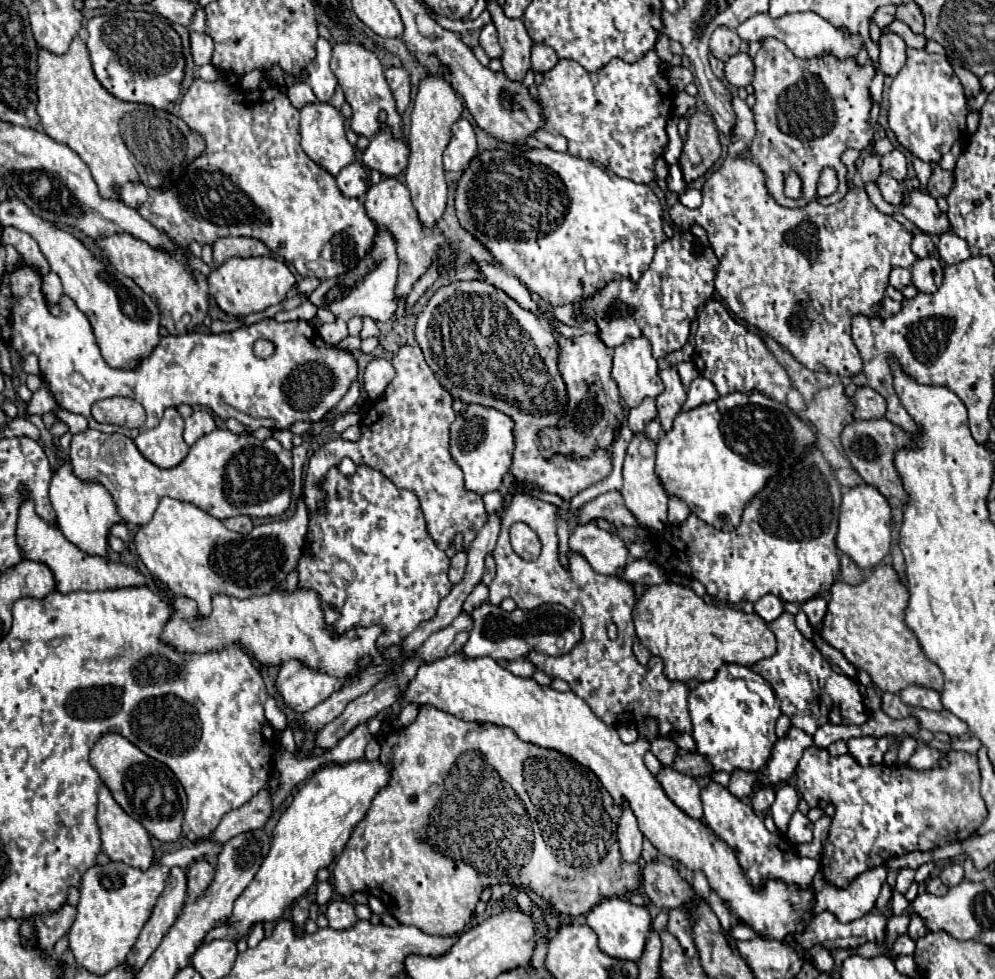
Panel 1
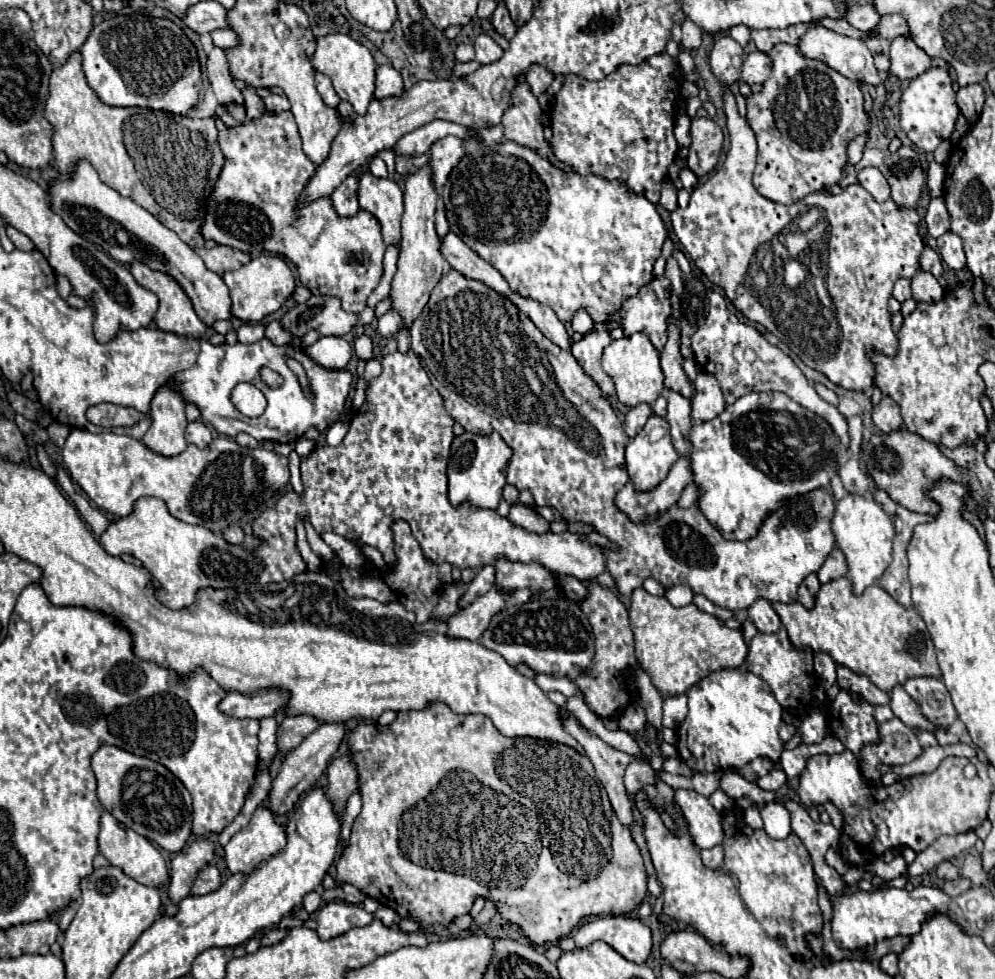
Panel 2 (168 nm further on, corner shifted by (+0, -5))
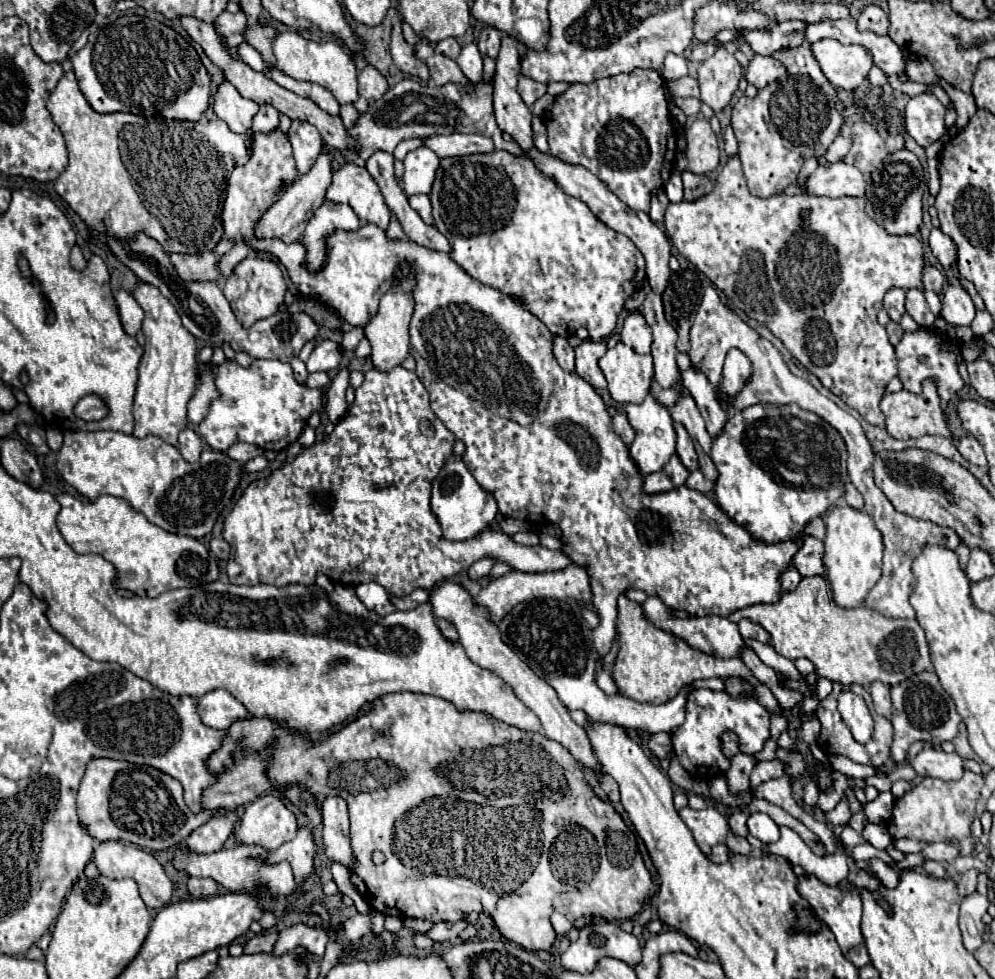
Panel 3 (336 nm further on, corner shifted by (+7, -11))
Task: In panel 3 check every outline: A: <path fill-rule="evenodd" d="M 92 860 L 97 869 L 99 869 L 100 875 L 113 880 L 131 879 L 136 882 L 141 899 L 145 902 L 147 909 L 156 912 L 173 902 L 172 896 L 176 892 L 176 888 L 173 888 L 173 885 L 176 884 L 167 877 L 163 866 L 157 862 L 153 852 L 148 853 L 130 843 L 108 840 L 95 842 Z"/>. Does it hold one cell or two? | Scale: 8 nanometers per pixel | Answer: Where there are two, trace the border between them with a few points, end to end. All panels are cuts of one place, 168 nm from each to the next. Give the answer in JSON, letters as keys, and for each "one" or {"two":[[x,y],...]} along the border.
{"A":"one"}

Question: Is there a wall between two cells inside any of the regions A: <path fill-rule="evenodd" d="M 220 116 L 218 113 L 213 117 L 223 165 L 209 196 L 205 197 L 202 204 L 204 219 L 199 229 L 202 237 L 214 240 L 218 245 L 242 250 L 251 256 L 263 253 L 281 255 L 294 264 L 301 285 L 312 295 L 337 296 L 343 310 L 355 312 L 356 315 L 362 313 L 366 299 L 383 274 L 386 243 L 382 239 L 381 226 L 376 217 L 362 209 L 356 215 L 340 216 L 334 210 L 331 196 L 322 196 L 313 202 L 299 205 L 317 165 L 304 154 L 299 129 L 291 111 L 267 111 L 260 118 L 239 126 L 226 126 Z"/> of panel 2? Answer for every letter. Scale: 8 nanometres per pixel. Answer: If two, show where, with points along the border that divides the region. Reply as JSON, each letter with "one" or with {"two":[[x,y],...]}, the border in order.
{"A":"one"}

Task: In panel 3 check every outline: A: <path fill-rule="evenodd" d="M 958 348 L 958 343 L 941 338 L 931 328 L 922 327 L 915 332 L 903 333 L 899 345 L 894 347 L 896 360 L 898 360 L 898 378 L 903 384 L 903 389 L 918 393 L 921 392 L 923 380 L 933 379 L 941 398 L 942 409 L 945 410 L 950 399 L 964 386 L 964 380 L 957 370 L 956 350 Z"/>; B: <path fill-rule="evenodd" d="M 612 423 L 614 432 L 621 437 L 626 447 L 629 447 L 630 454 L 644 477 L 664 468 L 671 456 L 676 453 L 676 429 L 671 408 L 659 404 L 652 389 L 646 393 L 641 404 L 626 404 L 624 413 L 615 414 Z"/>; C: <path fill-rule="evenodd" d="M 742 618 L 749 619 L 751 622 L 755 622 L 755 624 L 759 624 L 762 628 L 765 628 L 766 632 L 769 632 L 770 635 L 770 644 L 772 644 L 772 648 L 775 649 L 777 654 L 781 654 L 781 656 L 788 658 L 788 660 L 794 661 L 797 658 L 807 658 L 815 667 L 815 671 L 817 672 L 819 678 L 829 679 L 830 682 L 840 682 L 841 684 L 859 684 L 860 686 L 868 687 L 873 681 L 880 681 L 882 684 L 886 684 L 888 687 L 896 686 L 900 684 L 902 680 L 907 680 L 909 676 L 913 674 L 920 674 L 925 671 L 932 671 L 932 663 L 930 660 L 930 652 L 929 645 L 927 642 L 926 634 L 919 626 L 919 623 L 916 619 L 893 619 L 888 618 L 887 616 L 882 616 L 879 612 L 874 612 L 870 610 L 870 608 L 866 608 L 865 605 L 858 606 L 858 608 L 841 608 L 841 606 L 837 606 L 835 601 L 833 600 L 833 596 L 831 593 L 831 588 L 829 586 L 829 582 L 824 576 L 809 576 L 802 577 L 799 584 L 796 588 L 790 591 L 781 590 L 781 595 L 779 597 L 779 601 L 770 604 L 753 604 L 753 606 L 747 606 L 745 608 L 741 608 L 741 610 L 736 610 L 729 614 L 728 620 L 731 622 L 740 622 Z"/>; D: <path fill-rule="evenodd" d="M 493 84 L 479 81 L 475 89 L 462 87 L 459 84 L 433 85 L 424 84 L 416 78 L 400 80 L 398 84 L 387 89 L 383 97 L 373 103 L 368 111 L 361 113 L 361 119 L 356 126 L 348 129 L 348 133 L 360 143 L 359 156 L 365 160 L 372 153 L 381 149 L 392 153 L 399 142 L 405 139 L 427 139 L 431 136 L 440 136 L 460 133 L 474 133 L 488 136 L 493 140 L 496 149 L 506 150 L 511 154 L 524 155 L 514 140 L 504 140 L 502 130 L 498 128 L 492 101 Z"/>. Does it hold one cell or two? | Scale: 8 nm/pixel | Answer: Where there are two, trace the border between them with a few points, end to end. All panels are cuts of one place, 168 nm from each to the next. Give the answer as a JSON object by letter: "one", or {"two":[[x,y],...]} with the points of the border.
{"A":"one","B":{"two":[[624,412],[628,424],[634,431],[634,437],[629,447]]},"C":"one","D":"one"}

